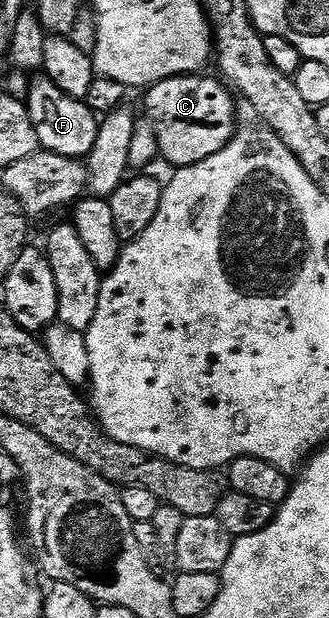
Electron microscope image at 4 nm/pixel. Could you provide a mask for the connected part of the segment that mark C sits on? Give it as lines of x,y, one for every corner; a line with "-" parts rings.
207,76
166,77
146,90
145,120
153,123
160,158
175,169
209,159
209,155
225,148
237,132
237,101
220,80

